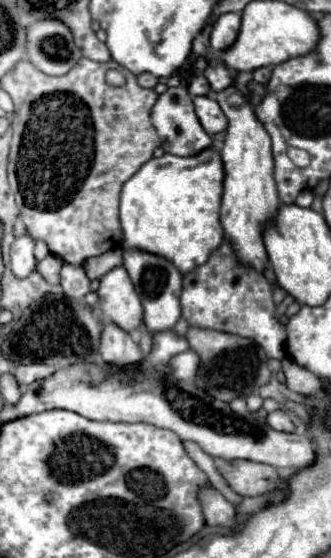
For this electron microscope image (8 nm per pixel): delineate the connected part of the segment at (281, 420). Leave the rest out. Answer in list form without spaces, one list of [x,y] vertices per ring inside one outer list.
[[[278,409],[278,411],[268,413],[266,421],[276,431],[286,431],[286,433],[292,433],[294,431],[294,425],[292,425],[292,421],[290,421],[290,417],[288,417],[288,413],[284,409]]]

